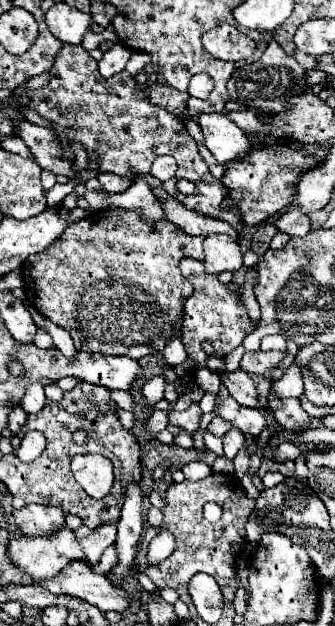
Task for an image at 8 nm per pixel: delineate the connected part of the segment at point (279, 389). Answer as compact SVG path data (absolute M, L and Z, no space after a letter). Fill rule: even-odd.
M292 362L292 366L284 372L284 376L272 384L272 390L274 390L274 394L284 396L284 398L288 398L288 396L300 398L300 396L304 394L304 384L302 384L300 364Z

